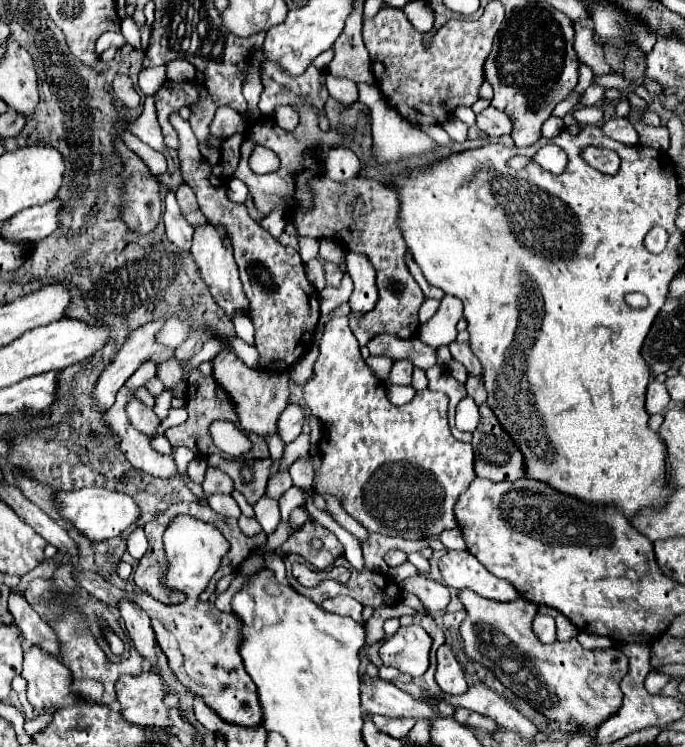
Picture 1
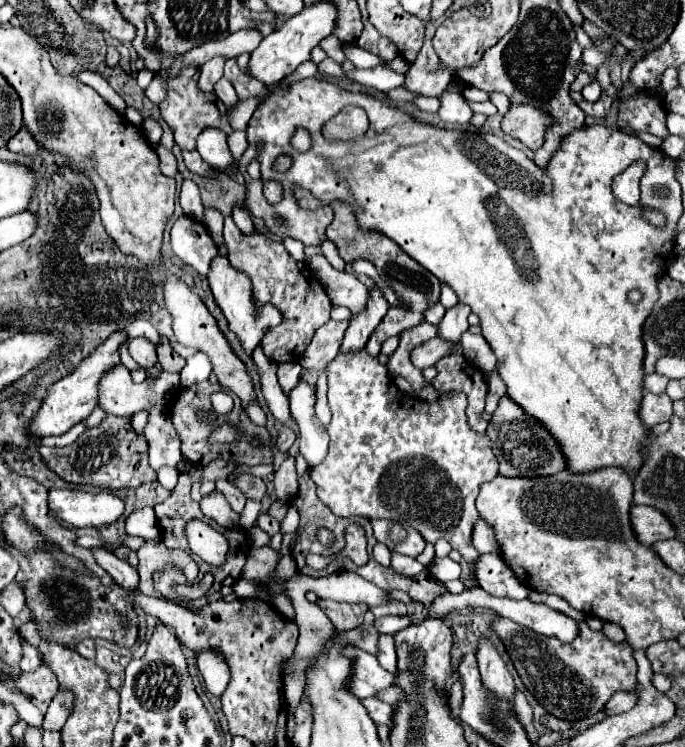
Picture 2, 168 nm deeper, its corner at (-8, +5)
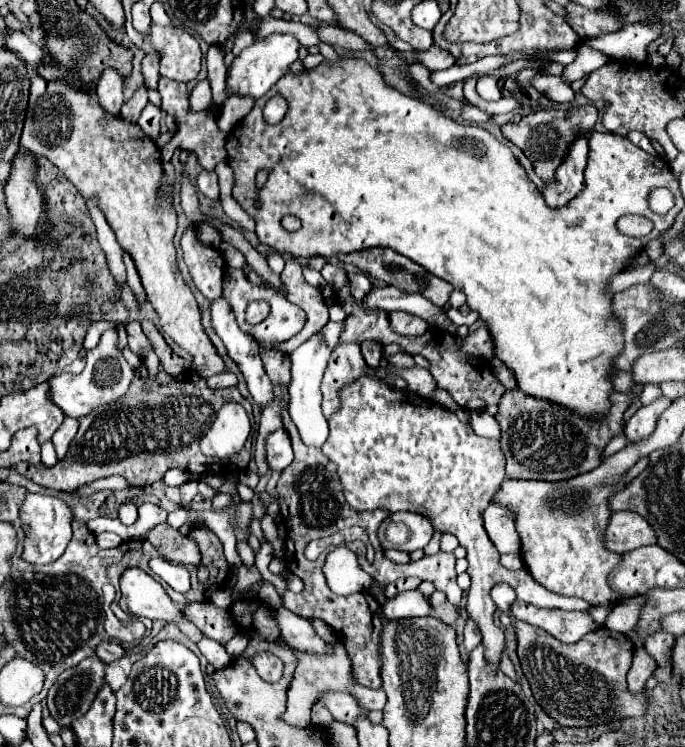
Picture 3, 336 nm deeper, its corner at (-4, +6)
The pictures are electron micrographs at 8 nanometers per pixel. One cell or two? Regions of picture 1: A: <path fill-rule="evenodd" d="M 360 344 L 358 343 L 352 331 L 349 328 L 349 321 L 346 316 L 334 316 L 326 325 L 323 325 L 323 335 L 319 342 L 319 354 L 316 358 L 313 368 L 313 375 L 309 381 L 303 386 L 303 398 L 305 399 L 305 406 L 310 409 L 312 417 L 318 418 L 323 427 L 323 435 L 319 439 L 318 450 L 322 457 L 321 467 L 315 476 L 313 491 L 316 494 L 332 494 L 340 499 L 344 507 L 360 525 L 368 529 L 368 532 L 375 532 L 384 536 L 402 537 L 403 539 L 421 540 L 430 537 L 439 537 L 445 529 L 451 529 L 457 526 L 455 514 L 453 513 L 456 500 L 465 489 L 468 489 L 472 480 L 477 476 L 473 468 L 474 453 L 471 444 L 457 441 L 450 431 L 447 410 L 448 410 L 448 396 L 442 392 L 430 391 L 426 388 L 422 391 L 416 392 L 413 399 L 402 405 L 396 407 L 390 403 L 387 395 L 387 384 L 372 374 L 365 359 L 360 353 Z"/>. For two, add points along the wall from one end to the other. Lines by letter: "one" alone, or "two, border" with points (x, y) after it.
A: one

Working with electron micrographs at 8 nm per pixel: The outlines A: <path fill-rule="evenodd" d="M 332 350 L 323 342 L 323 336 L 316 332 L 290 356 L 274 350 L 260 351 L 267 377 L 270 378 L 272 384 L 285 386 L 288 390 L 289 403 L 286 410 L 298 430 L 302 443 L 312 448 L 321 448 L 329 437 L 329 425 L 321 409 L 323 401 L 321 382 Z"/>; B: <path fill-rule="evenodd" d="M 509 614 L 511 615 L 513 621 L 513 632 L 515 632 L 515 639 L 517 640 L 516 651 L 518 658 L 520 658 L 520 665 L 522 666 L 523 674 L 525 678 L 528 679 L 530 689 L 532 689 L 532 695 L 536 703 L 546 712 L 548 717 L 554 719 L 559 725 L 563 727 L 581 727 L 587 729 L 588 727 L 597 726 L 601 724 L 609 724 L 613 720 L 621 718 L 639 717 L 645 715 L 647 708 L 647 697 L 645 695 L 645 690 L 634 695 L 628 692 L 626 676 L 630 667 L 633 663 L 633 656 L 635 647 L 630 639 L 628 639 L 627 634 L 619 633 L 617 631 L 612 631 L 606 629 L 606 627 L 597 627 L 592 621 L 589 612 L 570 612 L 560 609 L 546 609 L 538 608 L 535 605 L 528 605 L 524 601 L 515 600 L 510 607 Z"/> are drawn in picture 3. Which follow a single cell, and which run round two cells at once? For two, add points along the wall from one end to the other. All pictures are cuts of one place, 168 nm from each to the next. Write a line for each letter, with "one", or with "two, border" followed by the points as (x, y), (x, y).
A: two, border (289, 356), (290, 382), (286, 387)
B: two, border (515, 622), (518, 619), (523, 620), (567, 643), (576, 642), (587, 632), (598, 627)

